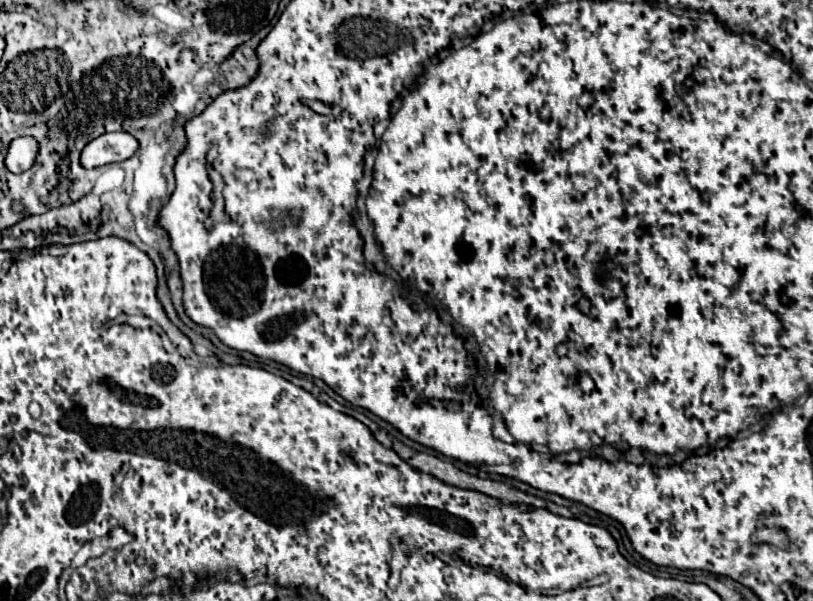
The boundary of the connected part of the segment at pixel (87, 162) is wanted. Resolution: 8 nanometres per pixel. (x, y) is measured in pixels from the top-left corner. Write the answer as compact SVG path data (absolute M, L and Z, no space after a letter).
M125 131L103 133L101 137L87 143L87 147L81 151L81 165L85 169L93 169L107 163L125 161L137 151L137 147L139 147L137 139Z

